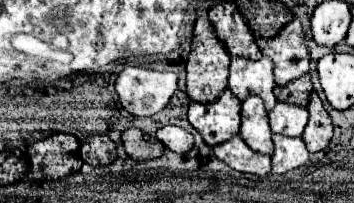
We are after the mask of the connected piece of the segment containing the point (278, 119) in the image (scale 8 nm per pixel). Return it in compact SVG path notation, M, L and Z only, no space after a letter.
M277 102L277 106L269 112L269 124L275 134L301 136L307 124L307 110L299 106L287 106L285 102Z

